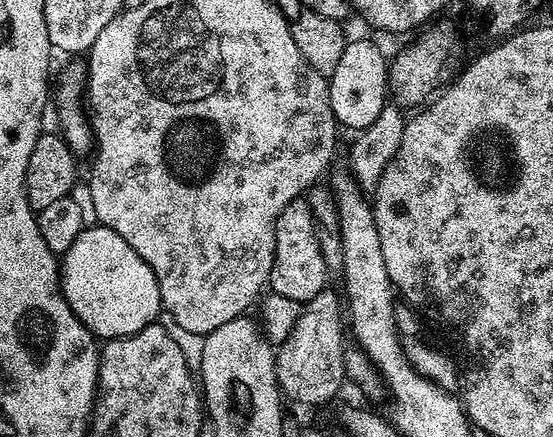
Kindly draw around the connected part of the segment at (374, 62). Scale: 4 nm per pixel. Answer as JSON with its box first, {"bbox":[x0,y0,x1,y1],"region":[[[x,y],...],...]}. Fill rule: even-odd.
{"bbox":[329,40,389,131],"region":[[[348,40],[345,51],[337,62],[337,71],[329,74],[329,99],[333,115],[340,126],[352,131],[369,127],[378,117],[389,97],[387,84],[388,58],[371,41]]]}

